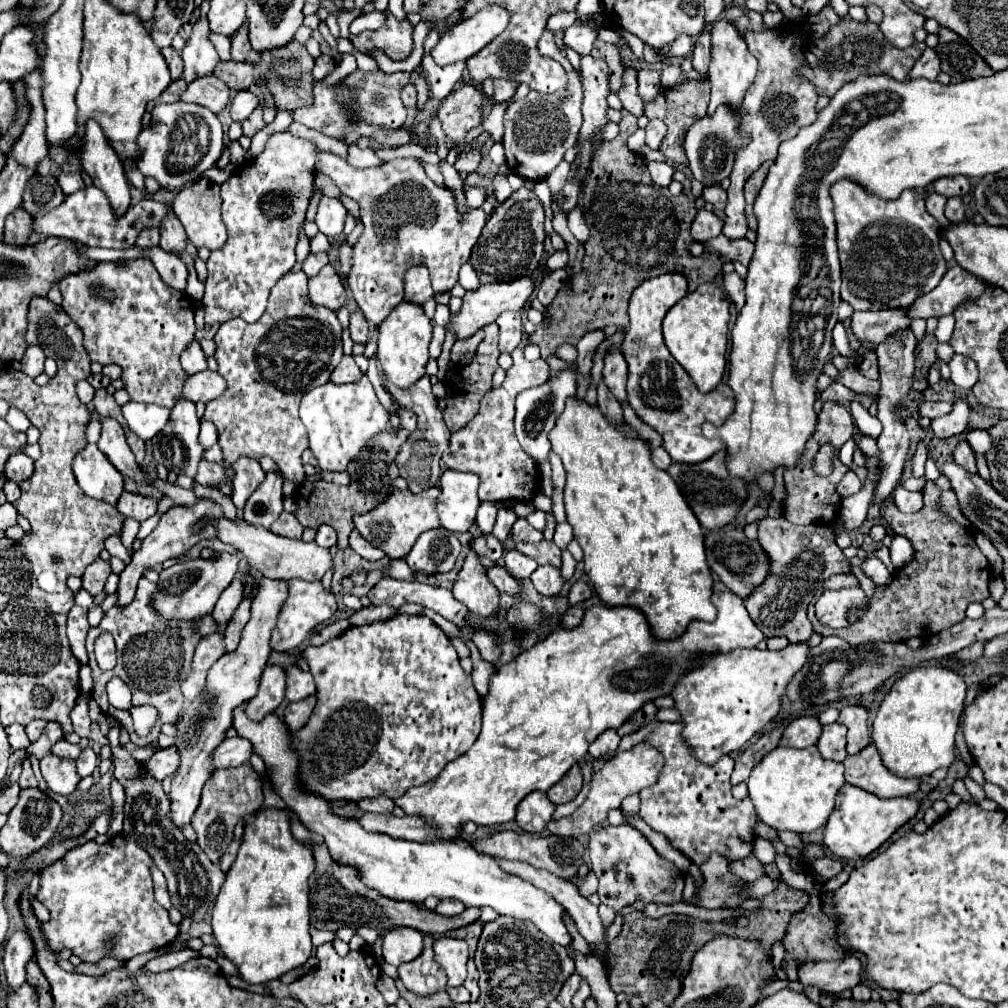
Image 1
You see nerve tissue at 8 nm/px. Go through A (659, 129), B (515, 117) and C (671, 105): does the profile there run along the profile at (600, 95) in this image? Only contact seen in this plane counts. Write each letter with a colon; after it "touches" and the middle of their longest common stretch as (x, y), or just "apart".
A: apart
B: touches (580, 105)
C: apart

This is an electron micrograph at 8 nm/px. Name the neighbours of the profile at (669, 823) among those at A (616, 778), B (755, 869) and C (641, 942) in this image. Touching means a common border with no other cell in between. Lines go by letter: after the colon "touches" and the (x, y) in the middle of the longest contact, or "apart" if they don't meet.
A: touches (660, 765)
B: touches (741, 858)
C: apart

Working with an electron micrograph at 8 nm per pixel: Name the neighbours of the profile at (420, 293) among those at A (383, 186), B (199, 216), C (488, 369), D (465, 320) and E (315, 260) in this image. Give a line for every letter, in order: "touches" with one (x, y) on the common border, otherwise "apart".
A: touches (429, 277)
B: apart
C: apart
D: apart
E: apart

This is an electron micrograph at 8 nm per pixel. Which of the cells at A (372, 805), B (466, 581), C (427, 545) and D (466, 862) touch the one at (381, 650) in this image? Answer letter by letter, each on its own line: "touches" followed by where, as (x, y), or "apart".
A: touches (376, 796)
B: apart
C: apart
D: touches (296, 774)

